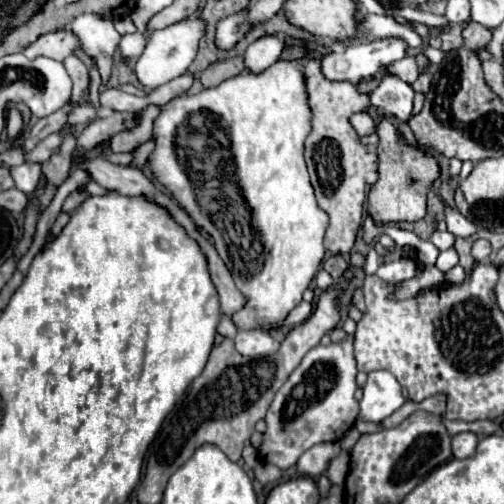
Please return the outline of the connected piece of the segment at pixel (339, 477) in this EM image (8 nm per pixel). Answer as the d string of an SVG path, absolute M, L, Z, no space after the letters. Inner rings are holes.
M341 451L339 457L335 457L329 465L329 469L325 471L325 475L329 477L329 481L337 487L343 487L345 483L345 477L347 477L347 471L349 471L349 453L347 451Z

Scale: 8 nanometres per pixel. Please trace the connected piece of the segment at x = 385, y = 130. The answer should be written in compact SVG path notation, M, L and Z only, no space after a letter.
M383 117L377 125L377 171L379 179L373 183L369 191L367 213L375 219L375 223L391 223L391 221L419 221L427 213L427 191L439 179L441 167L439 161L423 151L421 147L405 145L399 129Z

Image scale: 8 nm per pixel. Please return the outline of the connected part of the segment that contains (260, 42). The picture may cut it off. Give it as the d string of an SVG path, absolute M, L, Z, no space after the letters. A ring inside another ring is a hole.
M265 35L247 47L245 67L251 73L263 73L269 65L279 61L281 51L283 51L283 43L273 35Z

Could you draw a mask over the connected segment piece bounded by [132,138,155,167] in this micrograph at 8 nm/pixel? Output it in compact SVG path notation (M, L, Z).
M151 138L149 141L140 145L133 151L132 164L136 167L142 166L149 158L149 155L153 152L155 147L154 139Z

